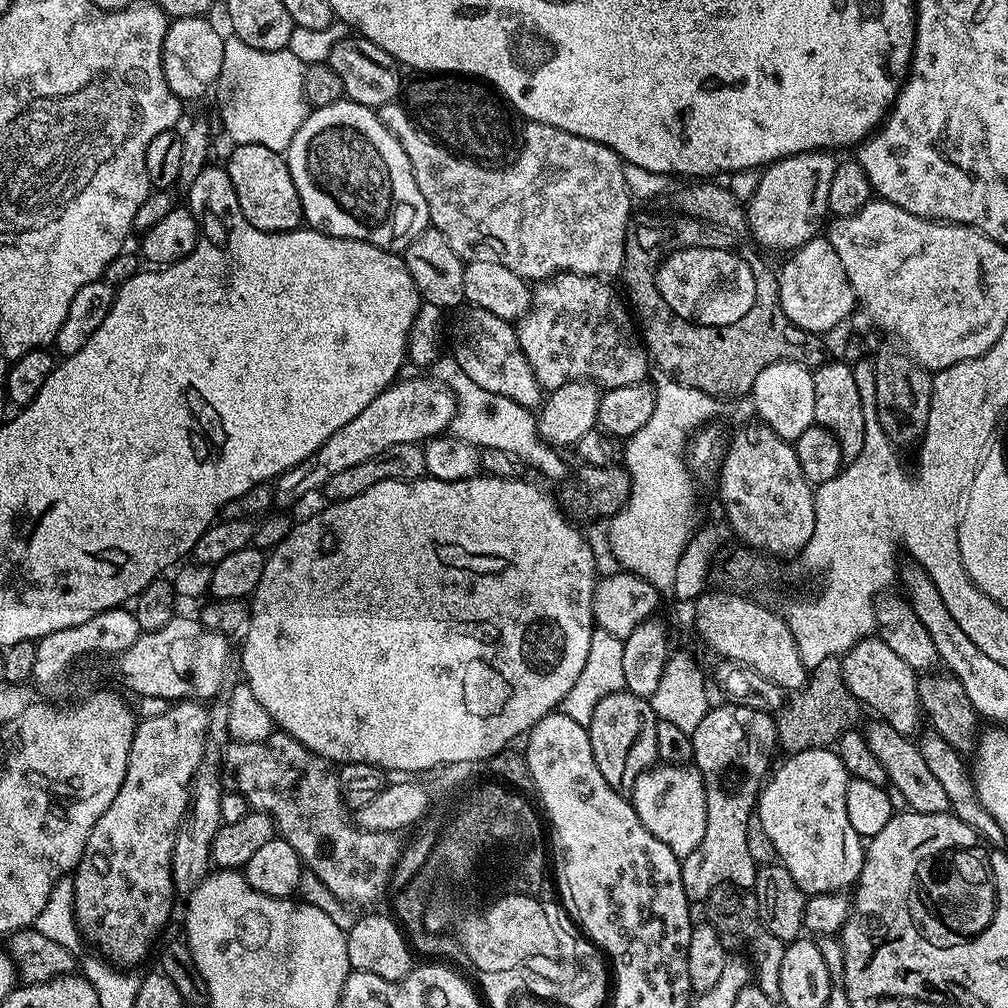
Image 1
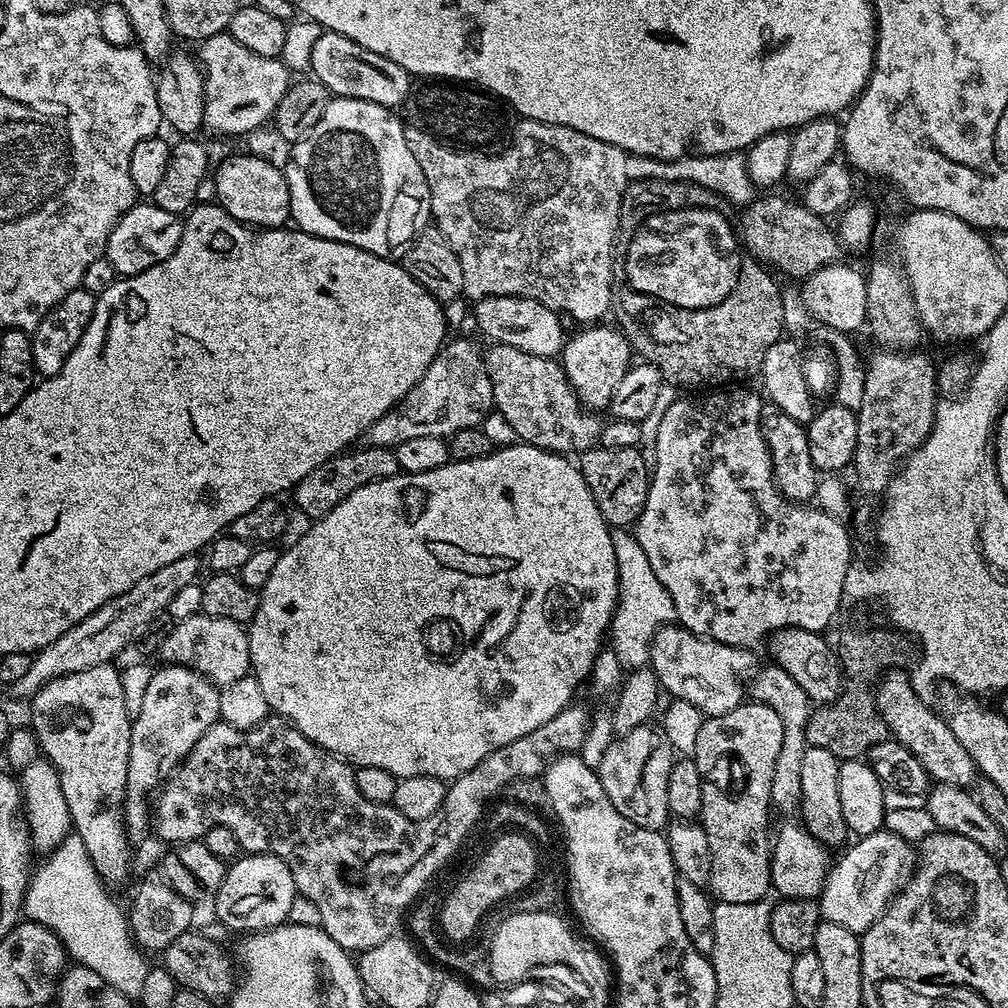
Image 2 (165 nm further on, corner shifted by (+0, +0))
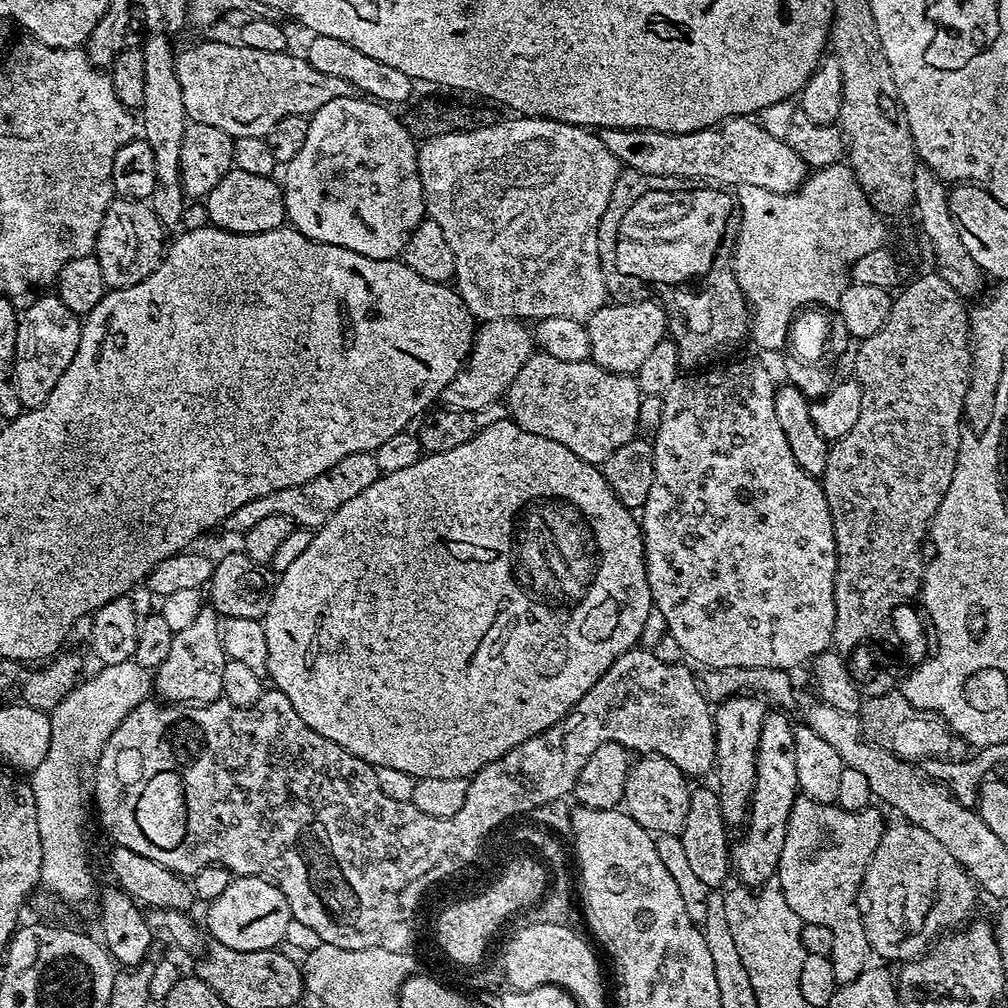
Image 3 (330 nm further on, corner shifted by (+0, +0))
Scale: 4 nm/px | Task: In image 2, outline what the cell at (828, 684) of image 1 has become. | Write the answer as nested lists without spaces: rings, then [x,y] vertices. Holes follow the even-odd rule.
[[[848,628],[834,644],[834,651],[842,661],[846,673],[846,687],[832,703],[825,703],[813,711],[804,733],[813,748],[830,750],[837,760],[859,760],[867,757],[870,746],[889,735],[884,719],[876,709],[873,681],[882,670],[896,670],[905,667],[916,652],[915,641],[899,630],[879,632],[876,628]]]

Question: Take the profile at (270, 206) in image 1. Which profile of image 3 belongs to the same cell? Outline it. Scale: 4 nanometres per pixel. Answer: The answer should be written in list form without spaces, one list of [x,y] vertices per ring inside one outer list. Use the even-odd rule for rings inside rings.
[[[237,170],[230,171],[210,190],[210,194],[203,201],[208,211],[207,223],[214,228],[221,228],[227,232],[238,234],[262,234],[285,223],[284,190],[279,183],[275,184],[272,176],[259,176]]]

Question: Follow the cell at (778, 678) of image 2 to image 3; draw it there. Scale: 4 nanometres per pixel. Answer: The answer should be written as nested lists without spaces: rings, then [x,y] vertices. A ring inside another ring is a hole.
[[[797,795],[786,826],[786,842],[782,842],[782,854],[776,867],[782,894],[786,894],[786,902],[792,905],[794,914],[798,914],[804,924],[826,926],[826,930],[830,930],[832,937],[827,958],[834,968],[837,985],[854,982],[854,978],[858,978],[858,974],[862,974],[870,964],[870,949],[860,917],[858,897],[872,851],[886,831],[886,824],[880,821],[880,816],[874,809],[875,807],[869,806],[860,812],[848,812],[836,804],[819,804],[809,796]]]

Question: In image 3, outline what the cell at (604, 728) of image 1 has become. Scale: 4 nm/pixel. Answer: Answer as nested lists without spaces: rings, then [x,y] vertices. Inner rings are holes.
[[[640,756],[637,761],[628,770],[623,811],[632,816],[634,822],[641,824],[649,834],[679,836],[688,809],[689,777],[664,756]]]

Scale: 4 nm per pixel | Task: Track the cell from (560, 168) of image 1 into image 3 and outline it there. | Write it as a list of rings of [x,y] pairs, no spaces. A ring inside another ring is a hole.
[[[520,116],[487,124],[484,128],[471,128],[469,132],[451,132],[441,136],[431,136],[417,147],[416,161],[418,174],[422,182],[424,195],[424,210],[427,219],[438,222],[446,243],[454,254],[454,287],[462,298],[466,310],[477,321],[486,320],[518,320],[535,322],[546,318],[570,318],[587,322],[589,318],[604,307],[609,299],[604,285],[605,269],[598,258],[598,222],[610,202],[610,194],[614,190],[614,182],[620,177],[622,166],[602,146],[599,135],[595,131],[581,128],[578,124],[567,124],[557,120],[545,120],[538,116]]]

